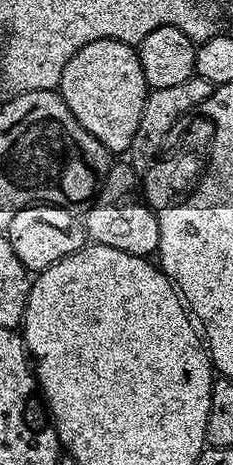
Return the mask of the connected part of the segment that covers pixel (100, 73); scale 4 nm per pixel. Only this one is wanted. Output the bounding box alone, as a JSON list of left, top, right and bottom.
[57,39,148,152]

